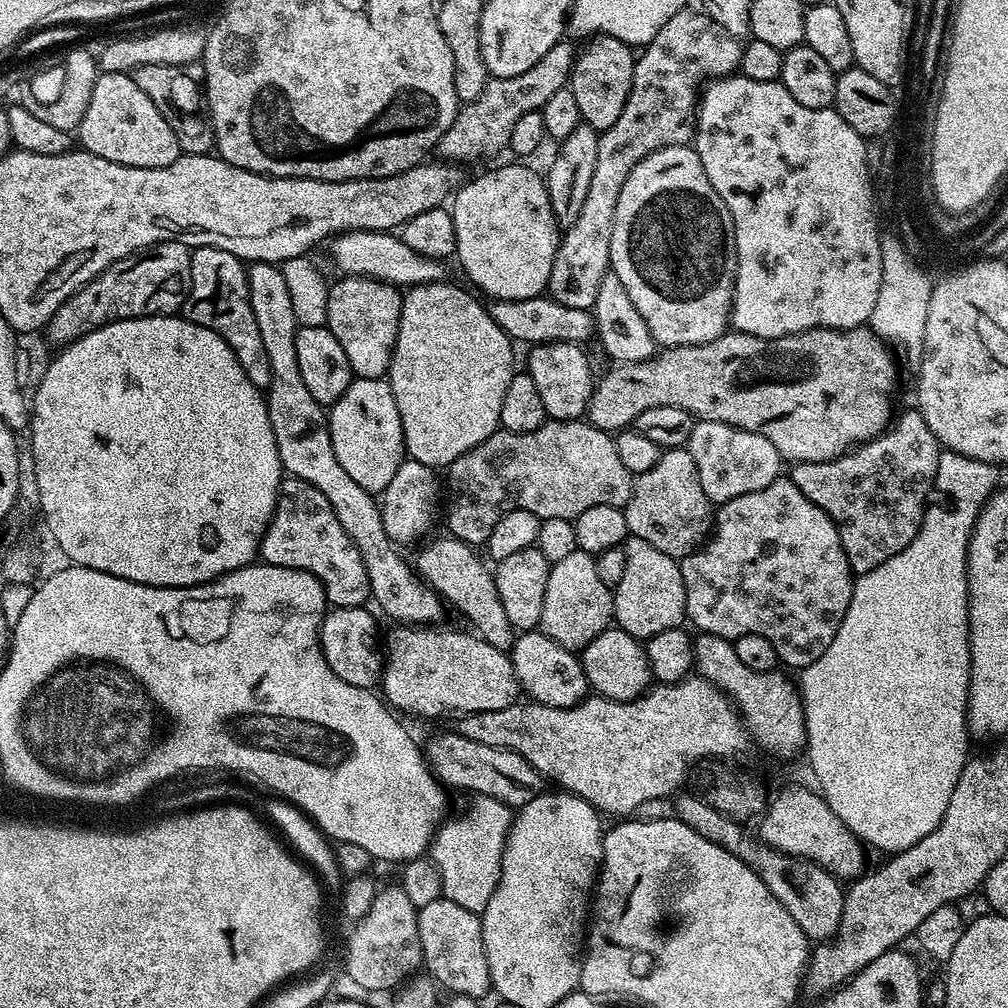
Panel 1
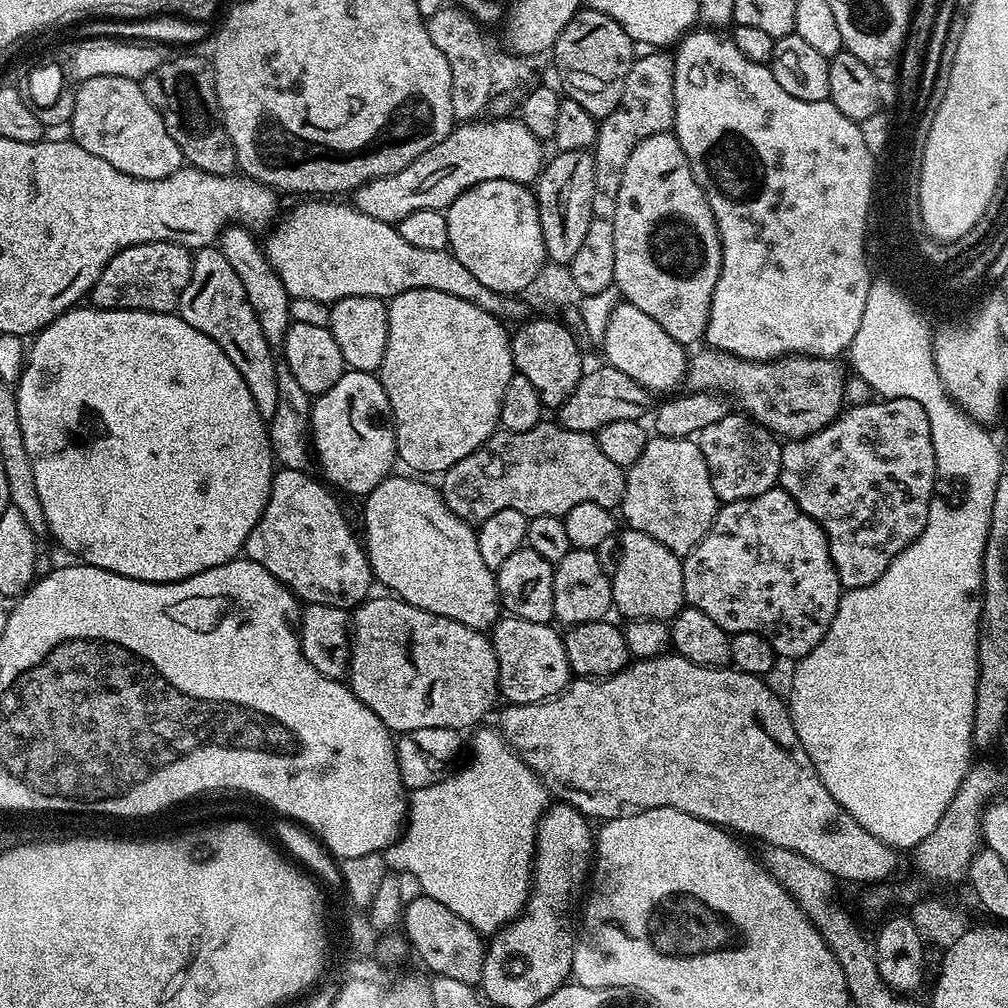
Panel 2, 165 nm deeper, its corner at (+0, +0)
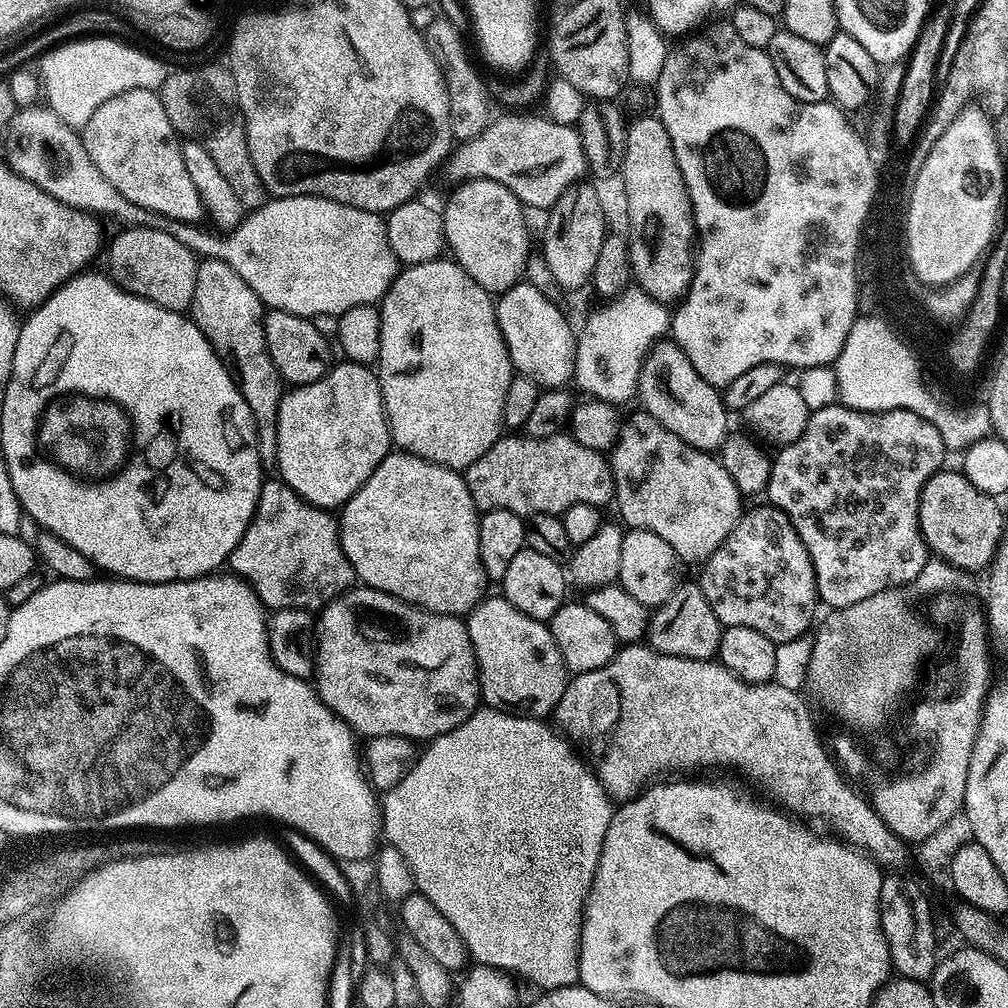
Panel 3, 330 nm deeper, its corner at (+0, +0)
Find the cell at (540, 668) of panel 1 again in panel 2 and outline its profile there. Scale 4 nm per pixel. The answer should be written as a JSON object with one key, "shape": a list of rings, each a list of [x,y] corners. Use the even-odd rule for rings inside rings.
{"shape":[[[508,614],[496,621],[490,632],[492,649],[498,658],[499,695],[505,696],[508,704],[541,704],[560,695],[570,683],[570,669],[561,633],[555,632],[552,624],[526,622],[522,618]]]}

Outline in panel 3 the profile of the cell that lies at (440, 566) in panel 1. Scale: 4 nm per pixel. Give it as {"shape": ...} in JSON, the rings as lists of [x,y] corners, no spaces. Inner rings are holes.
{"shape":[[[393,450],[378,462],[378,470],[339,509],[340,545],[361,585],[382,590],[438,616],[464,618],[486,596],[486,577],[478,554],[480,518],[468,484],[457,469]]]}

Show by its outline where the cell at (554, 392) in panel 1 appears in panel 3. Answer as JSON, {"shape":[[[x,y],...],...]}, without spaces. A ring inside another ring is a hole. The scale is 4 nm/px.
{"shape":[[[521,282],[513,286],[510,290],[499,293],[496,305],[496,321],[502,330],[502,338],[508,347],[508,353],[512,359],[513,369],[519,375],[530,378],[541,389],[551,390],[553,388],[564,388],[573,379],[575,374],[575,354],[577,329],[572,329],[570,321],[564,317],[564,312],[559,307],[557,301],[546,298],[542,290],[530,286],[526,282]]]}

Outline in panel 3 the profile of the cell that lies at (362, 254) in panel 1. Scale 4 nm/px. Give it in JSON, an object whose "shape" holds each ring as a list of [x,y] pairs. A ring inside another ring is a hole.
{"shape":[[[317,196],[265,199],[261,208],[251,209],[240,225],[227,235],[211,236],[203,232],[200,226],[182,221],[172,224],[172,232],[176,232],[182,246],[201,257],[225,260],[269,309],[277,308],[295,316],[311,318],[318,314],[334,314],[340,317],[343,312],[359,304],[376,304],[384,299],[388,287],[398,275],[398,261],[388,241],[388,225],[381,213],[358,210],[354,206]]]}

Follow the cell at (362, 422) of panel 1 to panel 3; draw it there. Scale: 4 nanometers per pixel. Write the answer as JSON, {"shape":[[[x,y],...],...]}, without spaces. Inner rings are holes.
{"shape":[[[340,362],[322,378],[285,391],[280,399],[278,476],[316,508],[339,509],[393,448],[380,377],[367,364]]]}

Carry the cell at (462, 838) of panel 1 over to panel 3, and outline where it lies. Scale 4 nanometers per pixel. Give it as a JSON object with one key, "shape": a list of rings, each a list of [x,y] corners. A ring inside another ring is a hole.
{"shape":[[[481,706],[476,709],[476,713],[470,718],[466,718],[466,722],[462,722],[454,730],[443,732],[440,736],[435,736],[433,740],[427,741],[423,745],[424,753],[417,755],[413,759],[412,766],[409,768],[403,778],[398,782],[398,786],[387,789],[382,796],[382,832],[386,837],[387,843],[393,844],[398,850],[402,850],[402,854],[406,858],[406,862],[410,866],[410,870],[416,879],[416,891],[421,892],[426,898],[430,898],[430,902],[434,902],[434,906],[438,906],[438,910],[442,910],[442,915],[450,921],[450,926],[454,926],[454,930],[458,930],[458,938],[462,938],[462,942],[466,946],[469,957],[476,964],[485,964],[491,968],[497,968],[499,972],[507,972],[513,977],[521,976],[524,980],[529,980],[534,987],[540,988],[536,990],[551,990],[554,988],[570,988],[579,981],[581,968],[581,937],[585,933],[585,905],[589,900],[589,892],[592,889],[592,883],[595,880],[596,867],[600,862],[600,855],[603,852],[604,839],[606,832],[612,821],[612,813],[614,811],[613,801],[608,795],[607,789],[604,788],[603,781],[590,767],[589,761],[584,760],[578,753],[572,749],[573,741],[569,739],[563,731],[557,730],[549,721],[544,718],[534,716],[518,716],[514,712],[505,712],[498,708],[490,708]]]}

